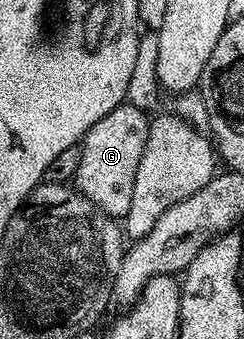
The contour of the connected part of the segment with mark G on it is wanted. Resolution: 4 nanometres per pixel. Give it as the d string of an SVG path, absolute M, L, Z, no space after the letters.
M129 104L116 107L108 116L96 120L82 137L79 167L72 182L77 193L92 200L115 220L125 219L132 204L132 187L136 184L136 168L140 168L140 156L144 156L144 144L148 144L151 119L147 111Z

